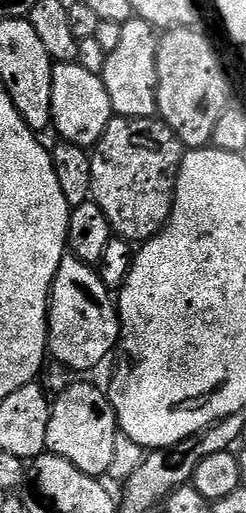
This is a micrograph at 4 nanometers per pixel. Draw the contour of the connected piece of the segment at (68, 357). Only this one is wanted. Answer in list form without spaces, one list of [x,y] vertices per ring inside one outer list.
[[[71,253],[65,254],[52,282],[52,298],[48,300],[48,353],[72,371],[92,371],[108,354],[117,350],[120,342],[120,312],[113,292],[103,283],[99,270],[91,263],[83,263]]]

